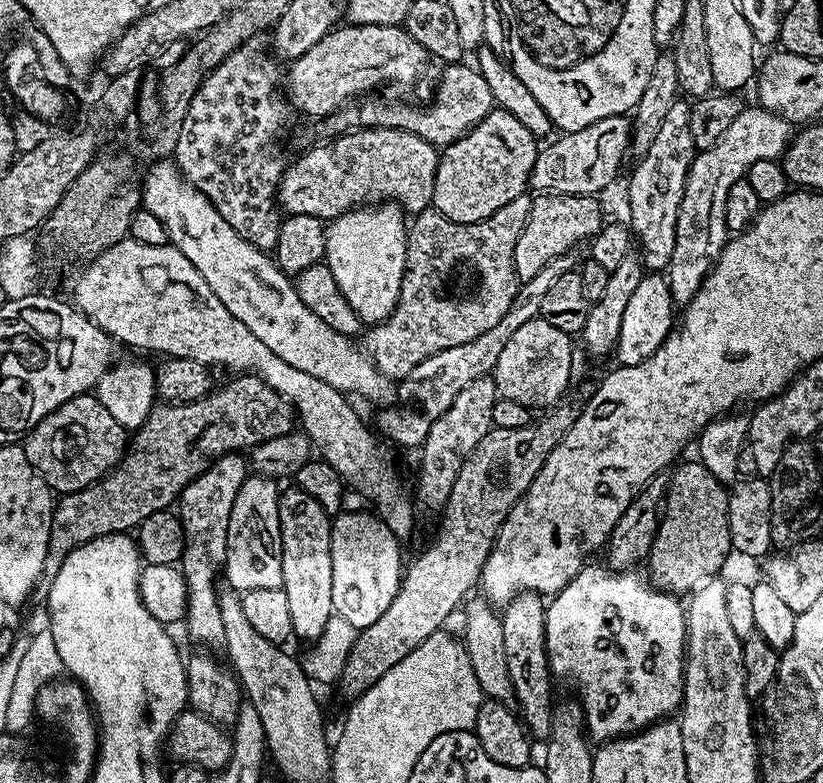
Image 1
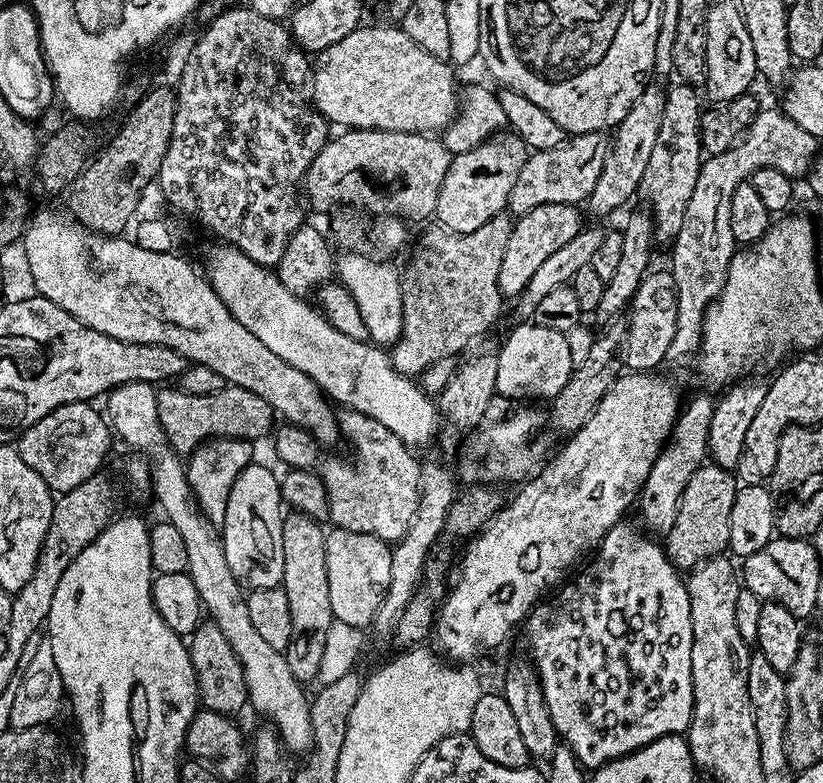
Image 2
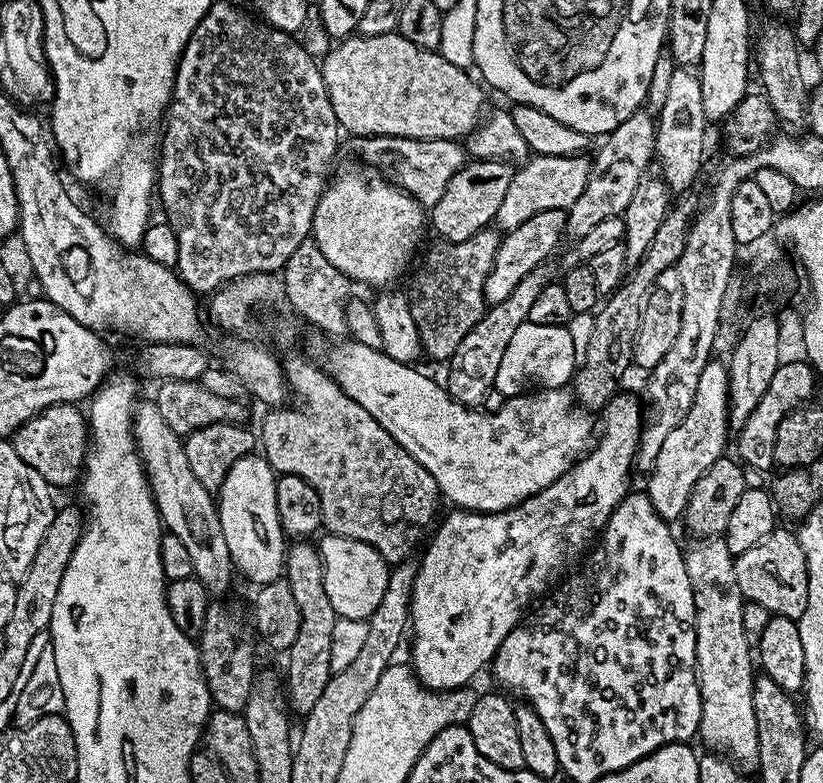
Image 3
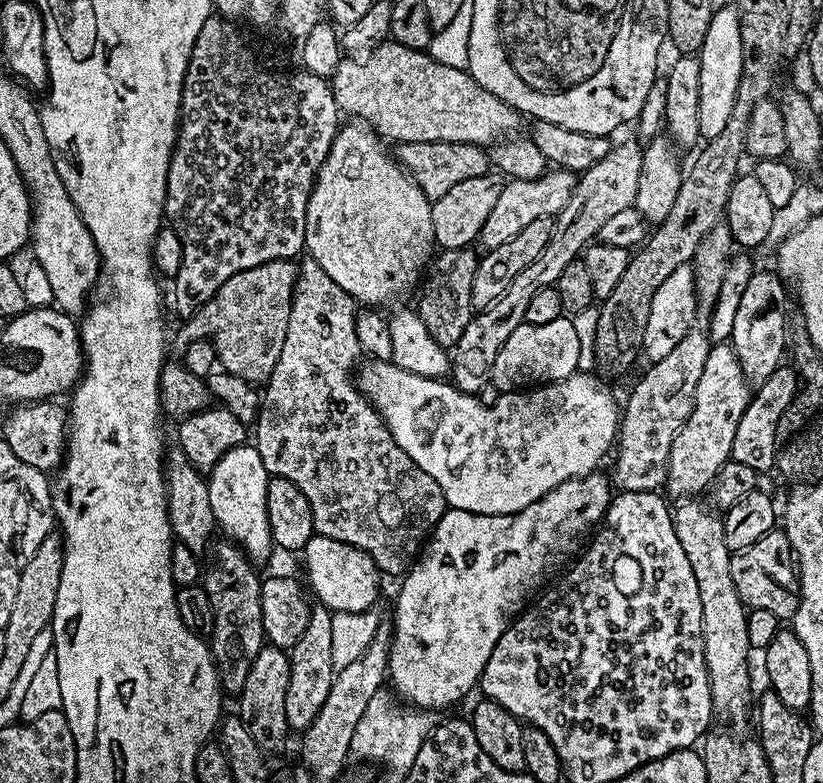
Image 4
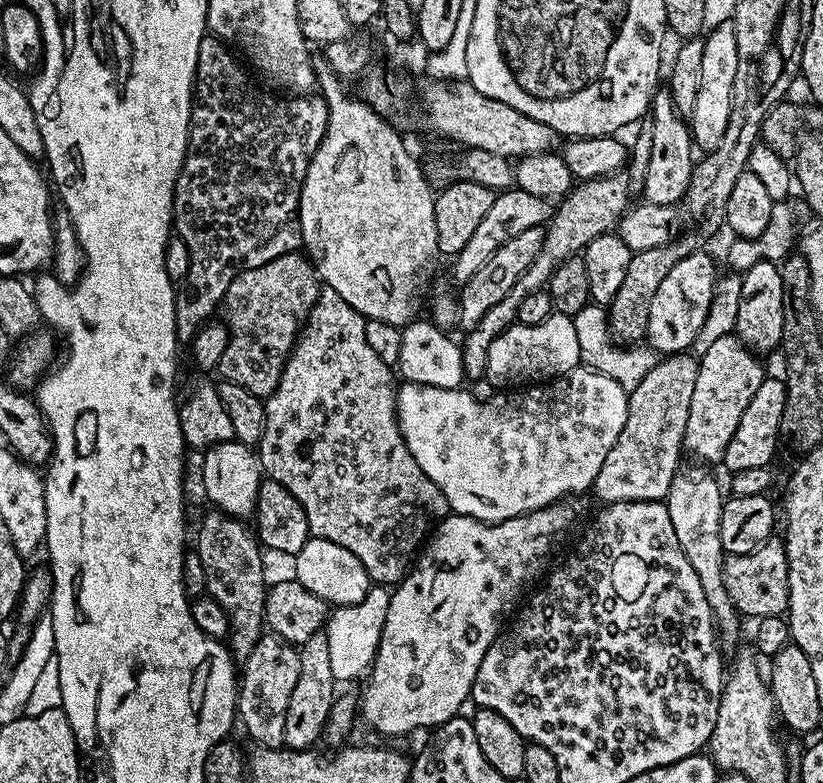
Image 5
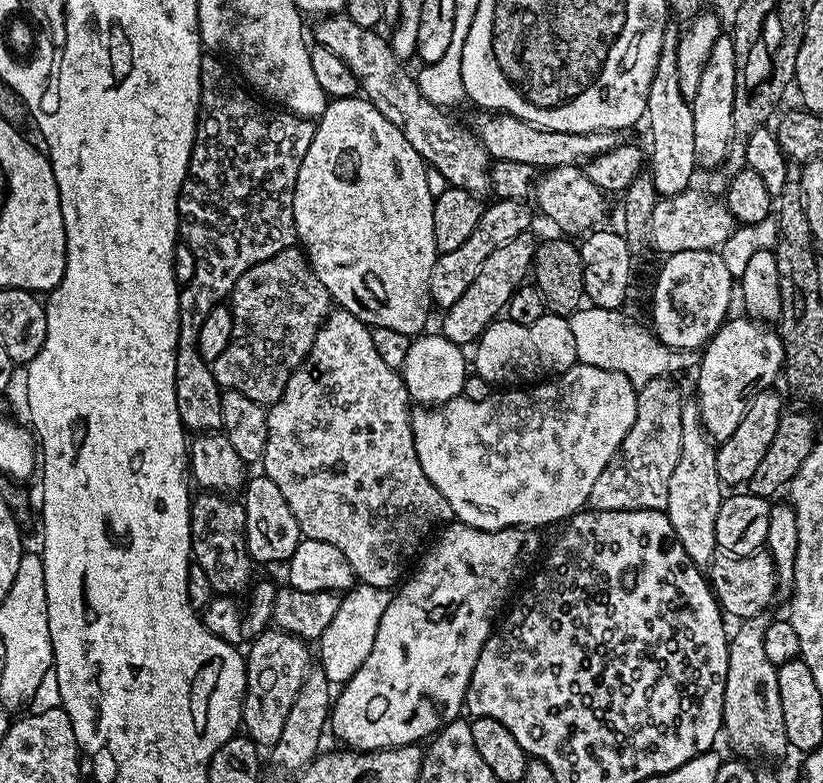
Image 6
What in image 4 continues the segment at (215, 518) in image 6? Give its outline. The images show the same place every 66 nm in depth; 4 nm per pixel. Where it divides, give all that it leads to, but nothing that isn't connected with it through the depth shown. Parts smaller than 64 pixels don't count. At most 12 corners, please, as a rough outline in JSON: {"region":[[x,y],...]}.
{"region":[[217,543],[202,587],[225,693],[266,647],[262,576],[239,544]]}

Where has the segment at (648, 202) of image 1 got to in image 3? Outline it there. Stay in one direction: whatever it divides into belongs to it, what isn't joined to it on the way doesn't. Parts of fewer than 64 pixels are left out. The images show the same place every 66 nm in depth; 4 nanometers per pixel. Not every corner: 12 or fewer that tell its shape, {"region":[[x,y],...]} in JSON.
{"region":[[671,75],[655,163],[669,193],[700,176],[710,121],[700,77]]}

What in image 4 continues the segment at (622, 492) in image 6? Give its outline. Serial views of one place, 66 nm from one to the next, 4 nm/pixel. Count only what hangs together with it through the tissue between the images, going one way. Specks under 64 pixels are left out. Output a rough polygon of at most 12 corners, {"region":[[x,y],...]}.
{"region":[[717,224],[692,260],[696,322],[637,382],[620,418],[610,480],[668,483],[710,339],[704,327],[734,241]]}

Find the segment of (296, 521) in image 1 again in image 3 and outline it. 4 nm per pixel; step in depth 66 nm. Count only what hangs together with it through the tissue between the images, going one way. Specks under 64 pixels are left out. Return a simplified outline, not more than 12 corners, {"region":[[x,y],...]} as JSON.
{"region":[[289,543],[283,575],[298,602],[286,704],[314,710],[332,677],[338,617],[315,543]]}

